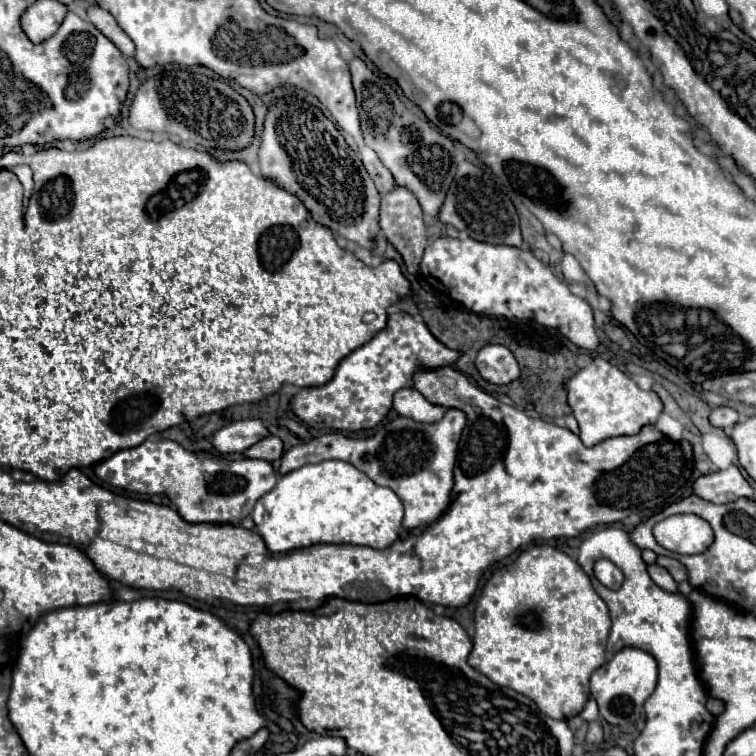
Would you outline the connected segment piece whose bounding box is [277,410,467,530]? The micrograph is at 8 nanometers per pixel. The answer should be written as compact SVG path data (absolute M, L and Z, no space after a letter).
M447 410L443 420L435 424L419 424L411 418L397 416L395 420L379 426L375 436L349 438L341 432L329 432L313 438L311 442L293 446L281 458L279 476L301 468L303 464L315 464L323 460L343 460L365 472L375 484L391 488L405 506L403 528L413 530L435 522L451 502L453 466L457 458L457 444L465 426L465 414L461 410Z

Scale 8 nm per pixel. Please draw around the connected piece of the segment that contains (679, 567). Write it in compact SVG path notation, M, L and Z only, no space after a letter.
M659 556L657 558L657 564L667 568L671 572L671 576L675 578L675 582L683 582L687 578L687 570L683 570L683 564L675 558L667 558L667 556Z

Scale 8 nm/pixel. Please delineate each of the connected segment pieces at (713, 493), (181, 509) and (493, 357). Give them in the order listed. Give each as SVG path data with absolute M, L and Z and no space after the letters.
M729 466L727 470L719 470L715 474L697 478L695 494L709 502L725 504L725 502L735 502L737 498L743 498L743 496L753 498L753 488L743 478L737 466Z
M161 438L145 440L141 446L119 450L111 458L95 464L93 472L97 478L119 490L149 496L165 494L175 504L179 516L189 524L241 524L241 520L251 514L255 502L277 484L275 470L267 460L213 460L213 456L205 456L201 460L201 454L197 456L197 452L189 452L181 444Z
M487 344L479 350L477 370L491 384L509 384L519 378L519 364L513 352L501 344Z

